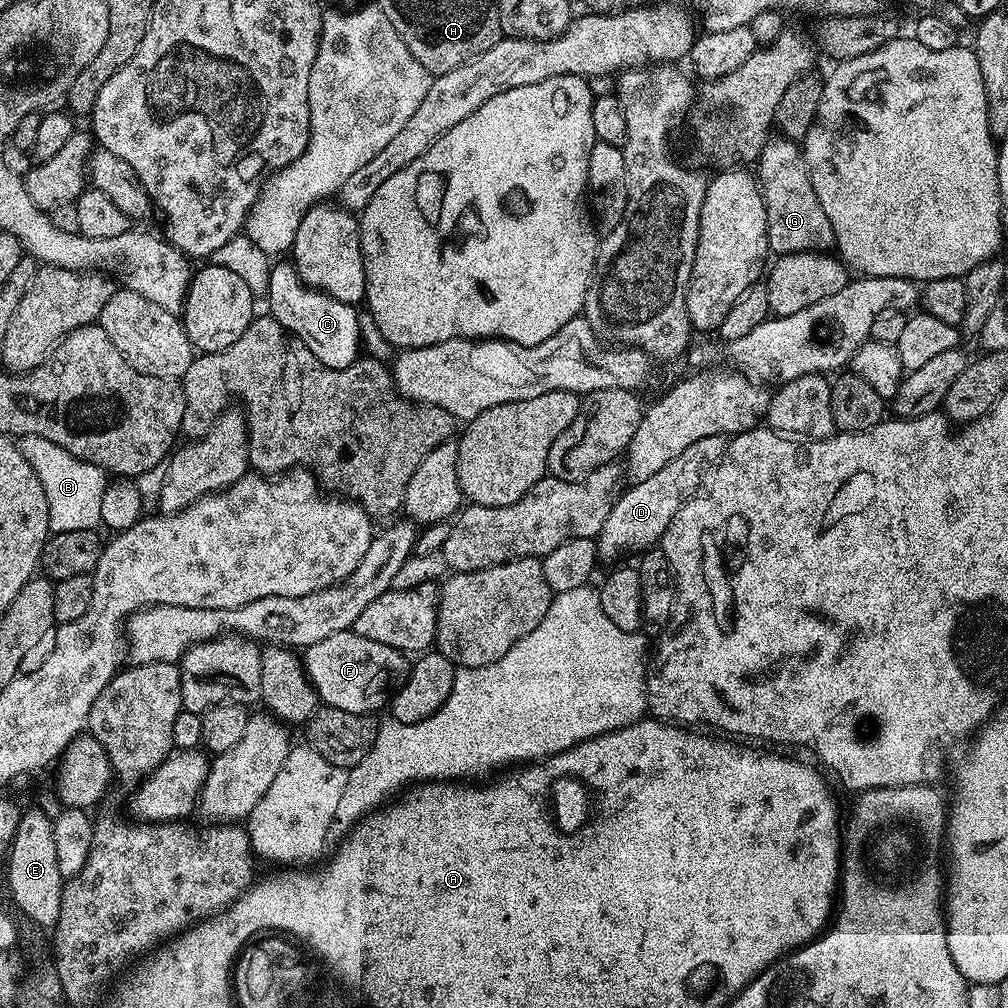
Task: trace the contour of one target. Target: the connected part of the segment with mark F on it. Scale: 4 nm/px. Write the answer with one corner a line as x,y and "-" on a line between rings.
354,630
330,634
322,642
303,649
304,671
317,694
319,703
329,708
350,710
350,714
376,714
389,703
393,692
408,676
410,660
394,646
382,646
370,638
362,638

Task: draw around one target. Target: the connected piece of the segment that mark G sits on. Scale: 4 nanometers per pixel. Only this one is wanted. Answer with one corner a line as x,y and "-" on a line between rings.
783,138
769,139
758,161
758,183
766,206
769,253
777,257
799,252
828,252
836,243
830,218
814,194
808,167
799,143

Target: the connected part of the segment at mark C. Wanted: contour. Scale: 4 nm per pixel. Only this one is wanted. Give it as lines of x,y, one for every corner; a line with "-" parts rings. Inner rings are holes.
276,262
268,270
267,311
289,334
297,336
322,362
322,366
345,368
362,356
362,341
358,327
358,312
353,305
338,302
338,298
308,287
296,272
295,264

